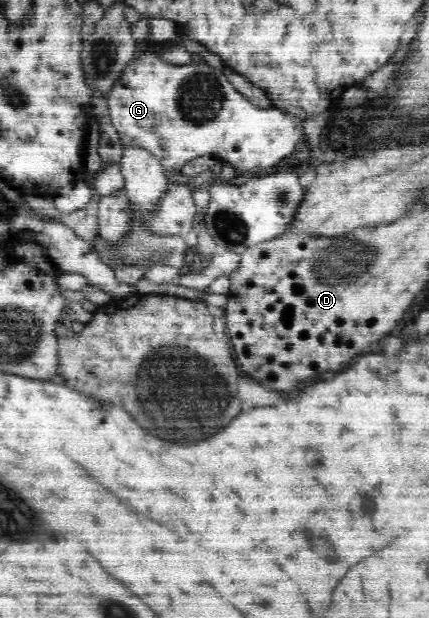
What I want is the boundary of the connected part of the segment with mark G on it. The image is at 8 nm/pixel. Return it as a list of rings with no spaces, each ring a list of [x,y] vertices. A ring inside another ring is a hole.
[[[145,53],[128,63],[121,77],[115,81],[106,97],[109,115],[113,127],[118,131],[122,147],[140,144],[161,162],[166,170],[178,170],[188,161],[203,155],[217,155],[225,158],[238,174],[248,172],[250,177],[265,174],[269,167],[278,165],[293,151],[301,135],[303,124],[300,119],[275,109],[259,109],[225,77],[224,73],[210,65],[191,62],[187,65],[175,65],[165,62],[160,55]]]

